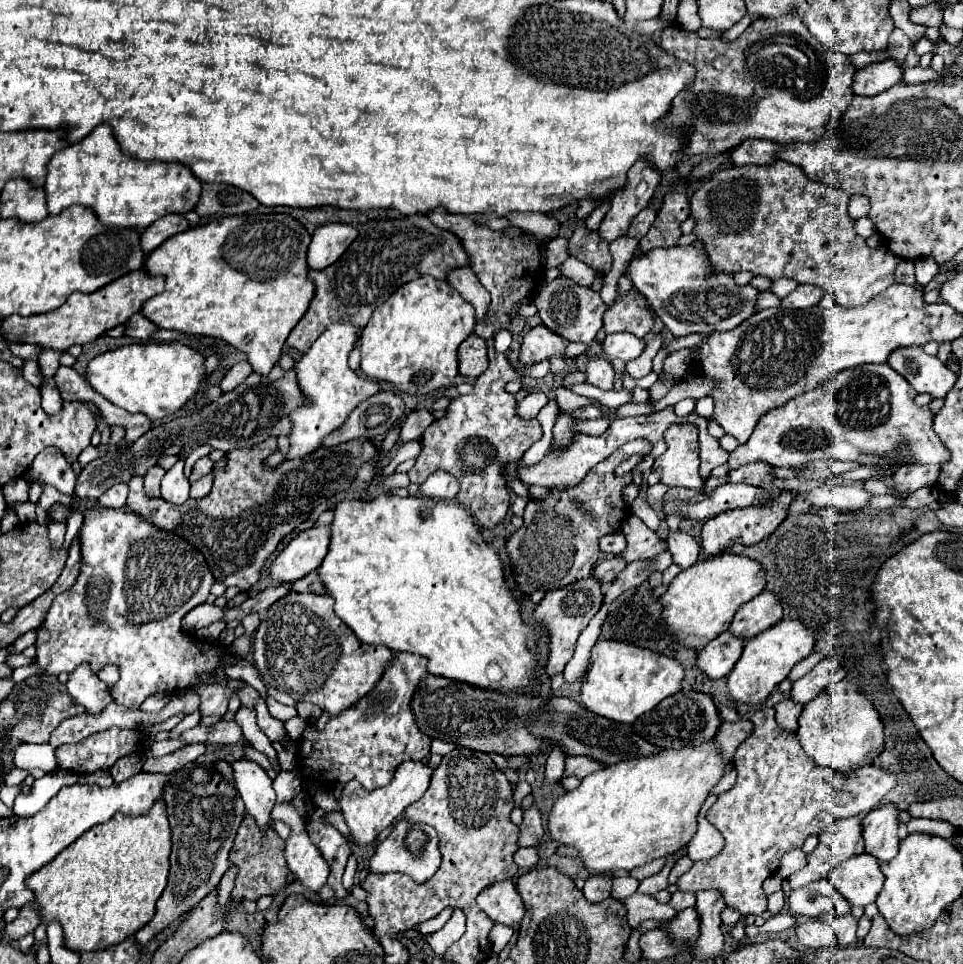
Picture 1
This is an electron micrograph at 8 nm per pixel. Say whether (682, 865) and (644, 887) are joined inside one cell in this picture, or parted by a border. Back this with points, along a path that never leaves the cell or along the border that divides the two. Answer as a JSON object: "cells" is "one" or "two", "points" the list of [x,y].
{"cells":"two","points":[[670,884],[668,882],[669,873],[673,869],[675,863],[682,857],[682,855]]}

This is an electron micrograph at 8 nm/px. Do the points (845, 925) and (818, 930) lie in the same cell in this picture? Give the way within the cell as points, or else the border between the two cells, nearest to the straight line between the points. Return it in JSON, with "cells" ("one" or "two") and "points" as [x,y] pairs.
{"cells":"two","points":[[822,918],[835,931],[835,934],[837,935],[838,945]]}

